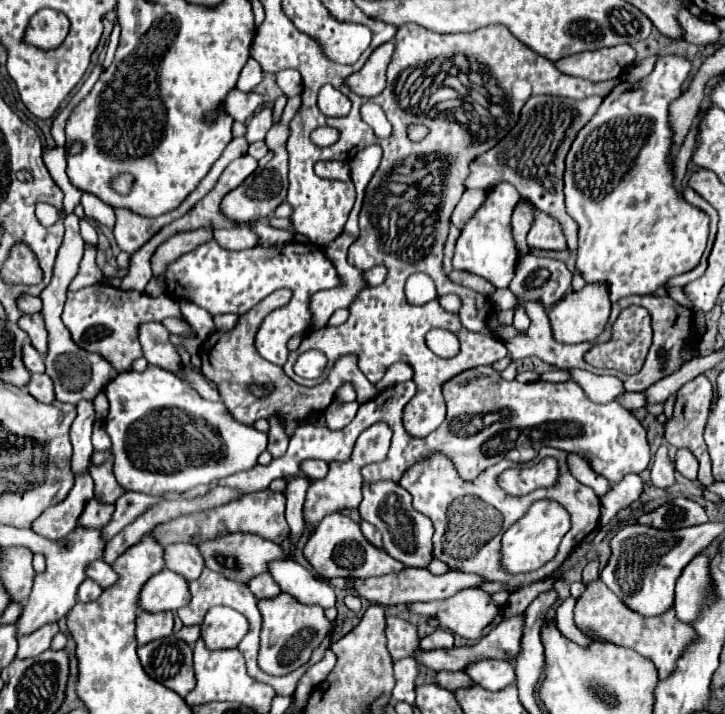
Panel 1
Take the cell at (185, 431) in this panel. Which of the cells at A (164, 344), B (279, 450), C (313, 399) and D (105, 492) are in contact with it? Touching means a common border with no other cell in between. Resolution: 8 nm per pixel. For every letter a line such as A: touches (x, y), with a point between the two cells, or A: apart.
A: touches (165, 369)
B: touches (268, 441)
C: touches (233, 415)
D: touches (115, 476)

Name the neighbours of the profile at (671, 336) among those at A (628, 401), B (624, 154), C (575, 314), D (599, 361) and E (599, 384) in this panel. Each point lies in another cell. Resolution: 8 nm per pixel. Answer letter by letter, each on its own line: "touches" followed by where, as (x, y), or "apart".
A: touches (635, 391)
B: touches (631, 295)
C: touches (607, 319)
D: touches (623, 310)
E: touches (621, 381)

